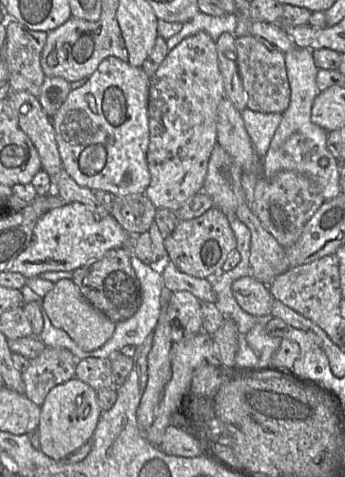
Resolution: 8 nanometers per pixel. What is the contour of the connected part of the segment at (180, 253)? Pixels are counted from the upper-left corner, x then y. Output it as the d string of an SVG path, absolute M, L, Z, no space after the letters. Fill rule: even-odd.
M216 207L198 217L179 221L164 239L168 259L179 271L197 278L207 278L222 272L224 262L231 252L236 250L236 245L236 237L226 215Z

